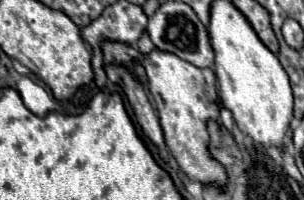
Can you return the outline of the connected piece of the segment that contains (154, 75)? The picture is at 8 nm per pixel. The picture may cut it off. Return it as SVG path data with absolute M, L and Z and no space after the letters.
M151 50L147 60L143 58L141 64L145 66L147 74L147 88L151 100L159 112L161 128L165 134L165 144L171 150L173 158L177 160L179 168L191 180L199 180L201 184L225 184L227 174L225 168L213 160L207 152L209 134L205 122L209 118L219 118L219 96L215 92L215 72L211 68L197 68L179 56L173 56L163 50Z

